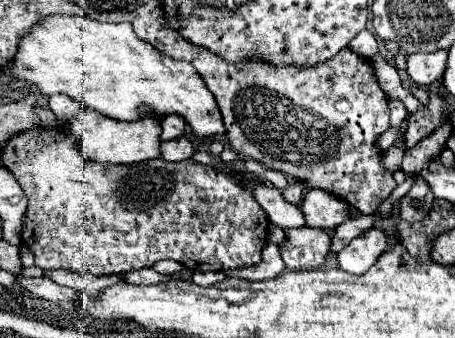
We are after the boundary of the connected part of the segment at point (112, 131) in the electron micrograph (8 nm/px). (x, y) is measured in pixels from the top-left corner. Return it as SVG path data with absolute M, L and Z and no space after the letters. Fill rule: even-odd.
M84 107L70 123L66 123L66 129L80 139L80 151L102 163L112 165L126 165L126 163L140 163L146 159L154 159L160 155L160 115L156 115L150 107L140 107L140 119L136 121L118 121L110 119L94 109Z

